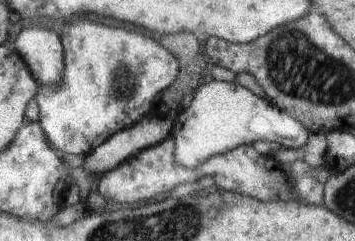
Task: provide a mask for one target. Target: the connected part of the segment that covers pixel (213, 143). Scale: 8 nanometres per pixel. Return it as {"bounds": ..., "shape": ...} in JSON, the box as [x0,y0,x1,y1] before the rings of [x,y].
{"bounds":[171,80,308,169],"shape":[[[213,80],[201,84],[193,95],[188,108],[180,109],[177,119],[172,124],[171,136],[173,137],[175,162],[186,169],[196,169],[207,159],[231,152],[239,146],[252,145],[257,141],[275,142],[286,149],[302,148],[307,144],[308,133],[303,125],[287,114],[273,106],[269,100],[262,99],[253,94],[249,89],[232,82]]]}

